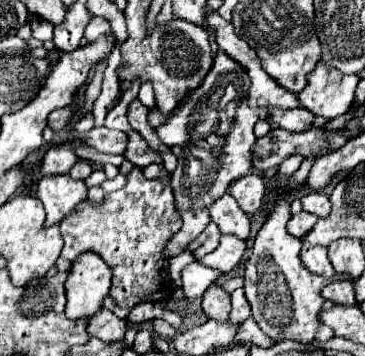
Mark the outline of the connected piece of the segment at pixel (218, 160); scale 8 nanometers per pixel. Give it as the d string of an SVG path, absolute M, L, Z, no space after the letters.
M194 93L194 101L186 103L174 117L168 119L166 125L158 127L158 137L168 147L180 145L182 153L178 157L178 165L174 173L170 175L170 187L174 191L176 199L176 211L182 217L182 229L172 237L172 241L166 245L166 255L178 255L182 249L194 241L210 223L208 209L212 201L218 201L218 197L224 195L228 185L242 175L246 175L252 169L252 145L256 143L254 137L254 125L256 121L266 119L266 109L250 109L246 99L236 97L234 101L218 105L218 101L208 103L206 97L198 101L198 93Z

